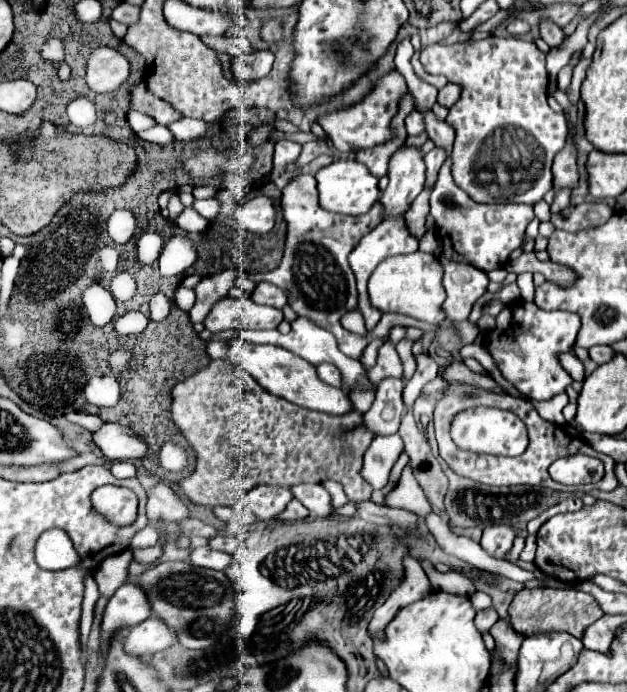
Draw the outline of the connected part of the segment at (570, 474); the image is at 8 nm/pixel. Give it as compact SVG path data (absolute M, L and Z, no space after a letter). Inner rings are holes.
M577 454L555 460L555 464L549 468L549 474L555 482L561 482L565 486L595 484L603 478L603 462L599 458Z

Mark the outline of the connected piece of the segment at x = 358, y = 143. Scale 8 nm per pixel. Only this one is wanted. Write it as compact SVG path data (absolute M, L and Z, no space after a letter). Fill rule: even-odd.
M393 68L387 74L379 76L373 82L373 88L357 104L353 104L349 108L343 108L343 110L319 114L317 116L317 122L325 130L327 138L331 138L333 146L339 152L351 152L359 149L372 148L393 138L391 120L397 116L399 102L401 102L401 98L405 94L407 94L405 78L399 74L399 70Z

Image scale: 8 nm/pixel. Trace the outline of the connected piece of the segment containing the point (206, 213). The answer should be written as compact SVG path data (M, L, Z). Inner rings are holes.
M215 198L211 200L195 200L193 208L207 220L215 220L215 216L219 214L219 202Z

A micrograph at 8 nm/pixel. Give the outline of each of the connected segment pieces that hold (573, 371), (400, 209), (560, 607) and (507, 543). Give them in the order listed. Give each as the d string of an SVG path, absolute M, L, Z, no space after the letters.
M573 352L559 354L559 356L561 356L561 358L559 358L561 366L571 374L571 378L577 380L577 382L581 382L581 380L583 380L583 362L581 362L579 358L575 358Z
M399 148L389 164L389 186L379 198L383 218L403 216L425 184L423 154L417 148Z
M523 588L521 592L515 594L511 606L509 606L509 616L511 616L511 626L523 634L523 636L533 636L539 632L571 632L573 636L581 638L585 628L593 624L597 618L601 618L603 610L599 604L595 604L595 598L581 592L581 590L557 590L557 588Z
M491 526L483 530L483 538L481 538L481 546L487 554L491 554L493 558L503 556L503 552L509 552L513 546L517 532L511 526Z

